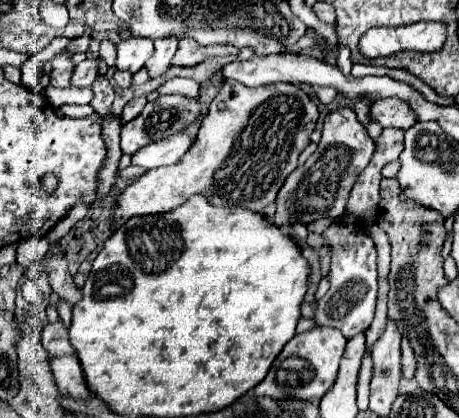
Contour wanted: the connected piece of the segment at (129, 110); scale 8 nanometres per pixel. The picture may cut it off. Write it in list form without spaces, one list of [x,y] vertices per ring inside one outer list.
[[[134,98],[134,100],[130,100],[130,102],[124,106],[124,110],[122,110],[122,122],[126,124],[126,122],[134,120],[134,118],[142,112],[144,106],[146,106],[146,98]]]

